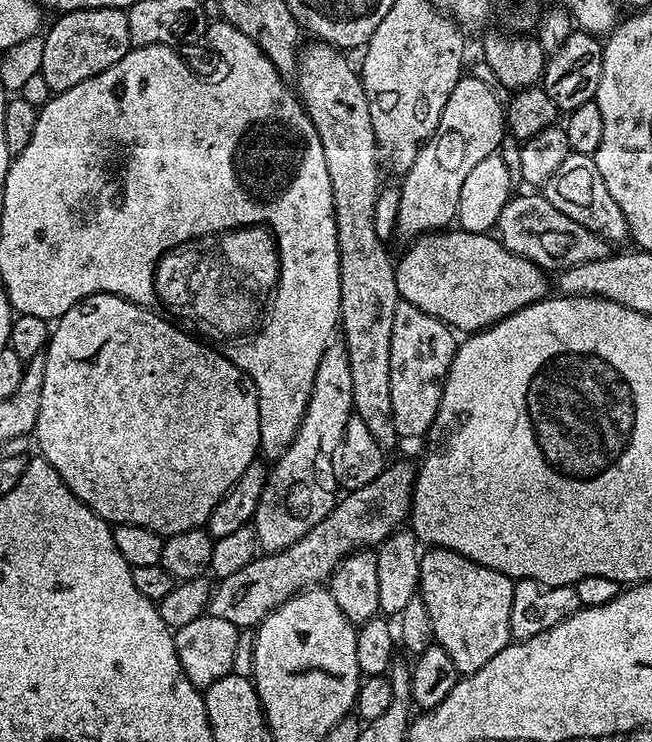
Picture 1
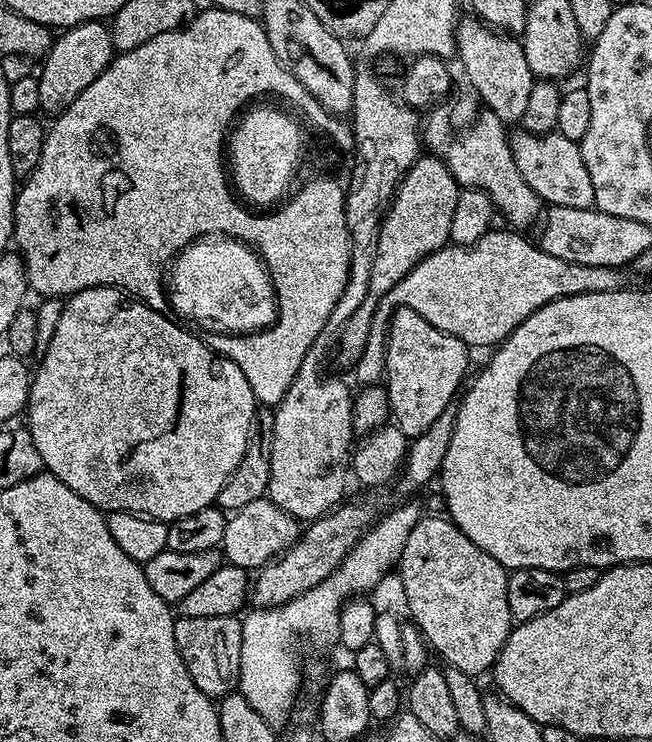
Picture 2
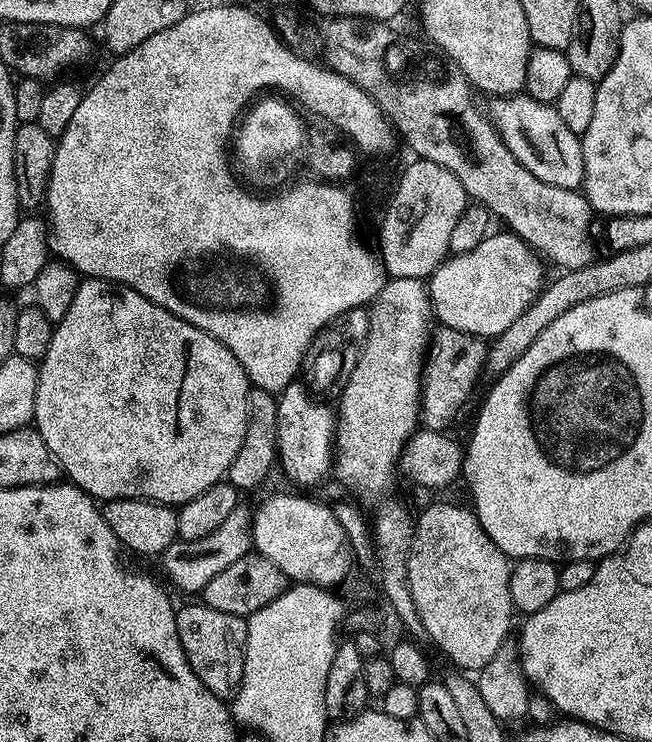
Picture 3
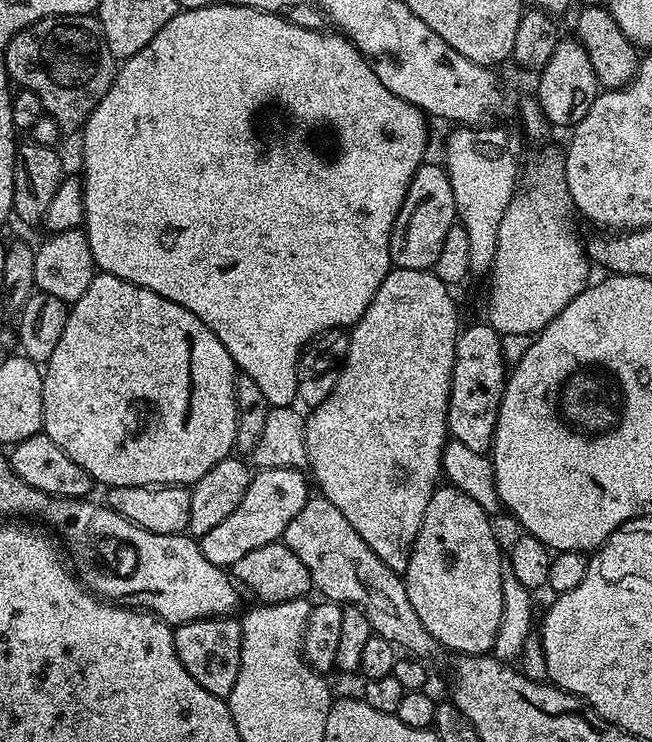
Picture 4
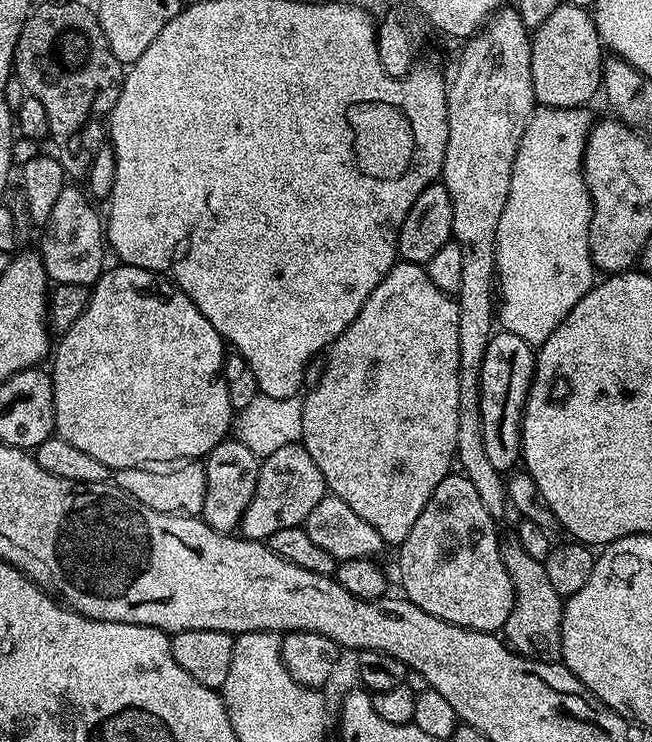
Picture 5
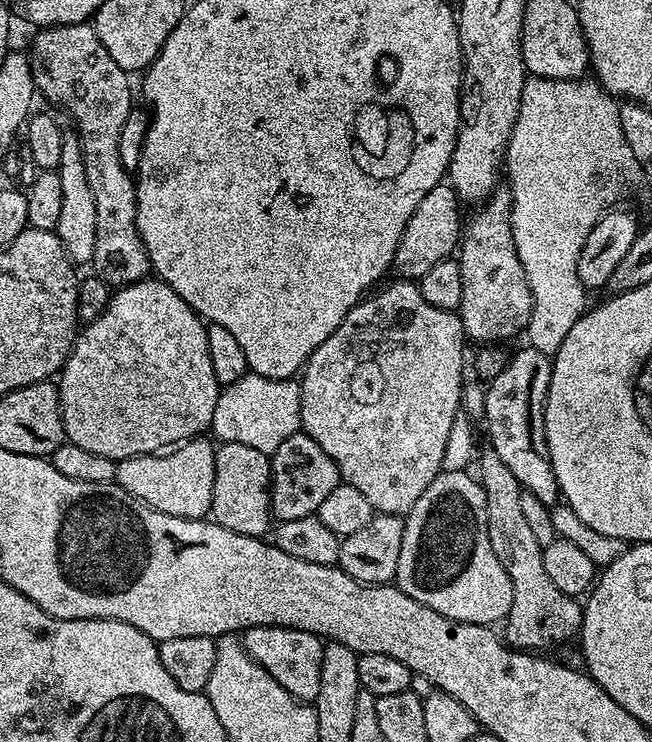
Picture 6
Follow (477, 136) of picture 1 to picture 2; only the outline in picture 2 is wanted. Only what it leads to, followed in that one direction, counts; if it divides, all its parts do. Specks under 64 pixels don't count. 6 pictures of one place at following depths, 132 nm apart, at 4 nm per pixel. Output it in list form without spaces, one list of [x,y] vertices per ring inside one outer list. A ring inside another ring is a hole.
[[[424,154],[405,174],[392,197],[392,205],[384,215],[382,234],[378,238],[378,254],[374,254],[374,270],[370,270],[368,294],[380,297],[398,286],[406,274],[424,258],[449,243],[450,221],[454,218],[454,202],[462,191],[438,157]]]

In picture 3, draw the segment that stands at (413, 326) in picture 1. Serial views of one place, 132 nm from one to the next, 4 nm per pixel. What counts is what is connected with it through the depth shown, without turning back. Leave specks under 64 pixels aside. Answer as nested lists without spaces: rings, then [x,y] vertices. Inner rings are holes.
[[[437,327],[430,337],[424,361],[424,375],[420,389],[420,418],[423,427],[444,432],[464,408],[476,379],[481,379],[488,344],[481,337],[462,330]]]

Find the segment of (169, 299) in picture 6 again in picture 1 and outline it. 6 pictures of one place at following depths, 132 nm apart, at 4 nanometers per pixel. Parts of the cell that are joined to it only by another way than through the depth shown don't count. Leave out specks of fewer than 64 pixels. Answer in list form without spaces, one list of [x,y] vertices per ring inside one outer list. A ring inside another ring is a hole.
[[[96,292],[93,296],[77,302],[70,310],[66,310],[66,314],[62,314],[51,329],[46,349],[46,374],[42,378],[42,406],[38,406],[35,436],[42,459],[50,462],[54,470],[58,470],[62,482],[66,482],[68,489],[86,507],[94,510],[94,514],[98,514],[113,526],[142,526],[167,538],[174,534],[182,534],[182,530],[205,527],[214,506],[218,506],[218,502],[232,489],[234,482],[242,478],[246,466],[250,466],[257,459],[260,452],[258,394],[252,379],[203,339],[189,334],[161,313],[152,312],[149,308],[124,299],[123,296]]]

